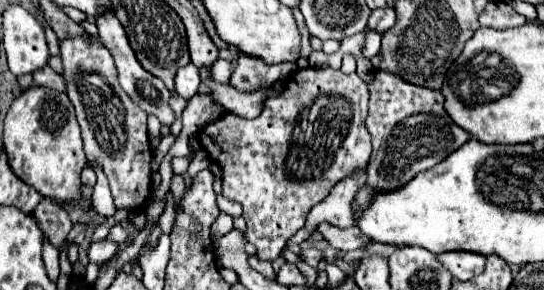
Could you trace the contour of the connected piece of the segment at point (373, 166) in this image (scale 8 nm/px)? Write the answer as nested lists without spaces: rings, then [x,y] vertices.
[[[375,71],[369,83],[367,129],[373,139],[373,153],[367,165],[369,187],[401,187],[417,173],[437,165],[471,137],[443,109],[441,91],[407,83],[389,71]]]

